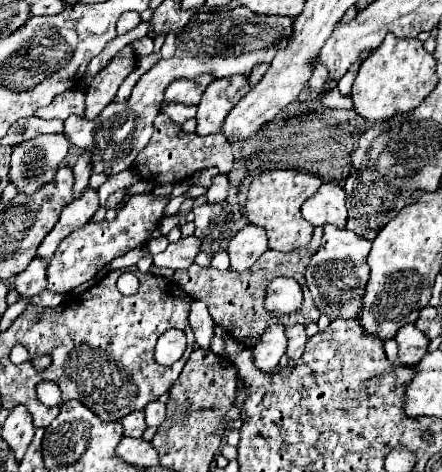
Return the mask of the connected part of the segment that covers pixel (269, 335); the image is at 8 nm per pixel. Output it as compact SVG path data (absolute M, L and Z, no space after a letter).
M271 326L263 336L261 342L251 348L253 352L253 364L261 368L261 372L271 372L277 368L281 356L285 354L287 338L285 338L285 326Z

